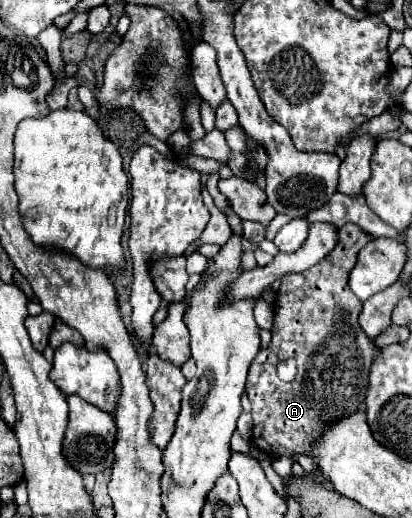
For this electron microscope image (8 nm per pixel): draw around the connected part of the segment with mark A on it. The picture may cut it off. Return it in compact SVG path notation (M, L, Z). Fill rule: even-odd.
M345 224L337 232L337 246L319 264L315 264L315 268L309 268L307 272L289 272L283 276L281 288L275 294L271 342L257 354L249 368L247 396L253 404L251 442L269 456L311 456L311 440L323 432L323 424L327 424L327 420L337 420L339 416L357 412L367 394L369 368L375 360L377 346L359 328L357 318L361 312L361 300L351 292L347 276L355 266L357 252L371 240L371 236L361 232L361 228L355 224ZM289 358L295 358L297 362L297 376L293 382L281 382L277 376L277 364Z

